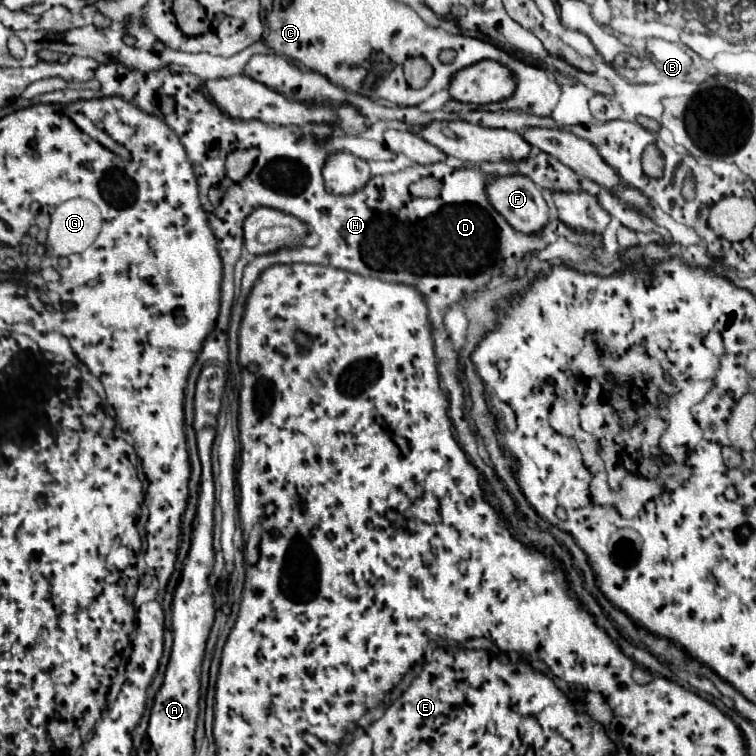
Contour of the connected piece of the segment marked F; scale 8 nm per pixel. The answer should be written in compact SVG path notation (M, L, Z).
M522 174L496 176L486 184L488 202L524 234L542 230L548 224L548 206L536 184Z

